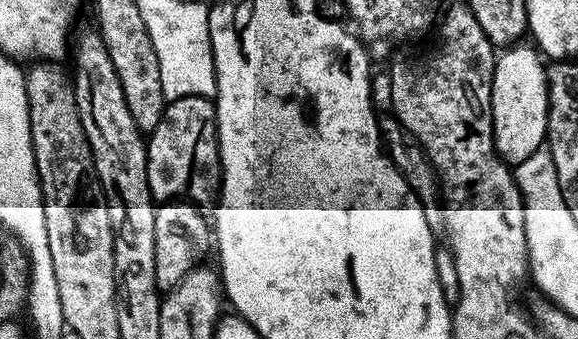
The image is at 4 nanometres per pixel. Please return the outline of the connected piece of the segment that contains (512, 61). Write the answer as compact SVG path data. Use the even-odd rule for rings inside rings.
M517 44L505 49L496 59L494 80L492 81L492 131L494 144L500 158L509 167L522 164L528 156L545 145L548 137L548 71L537 47L532 44Z

